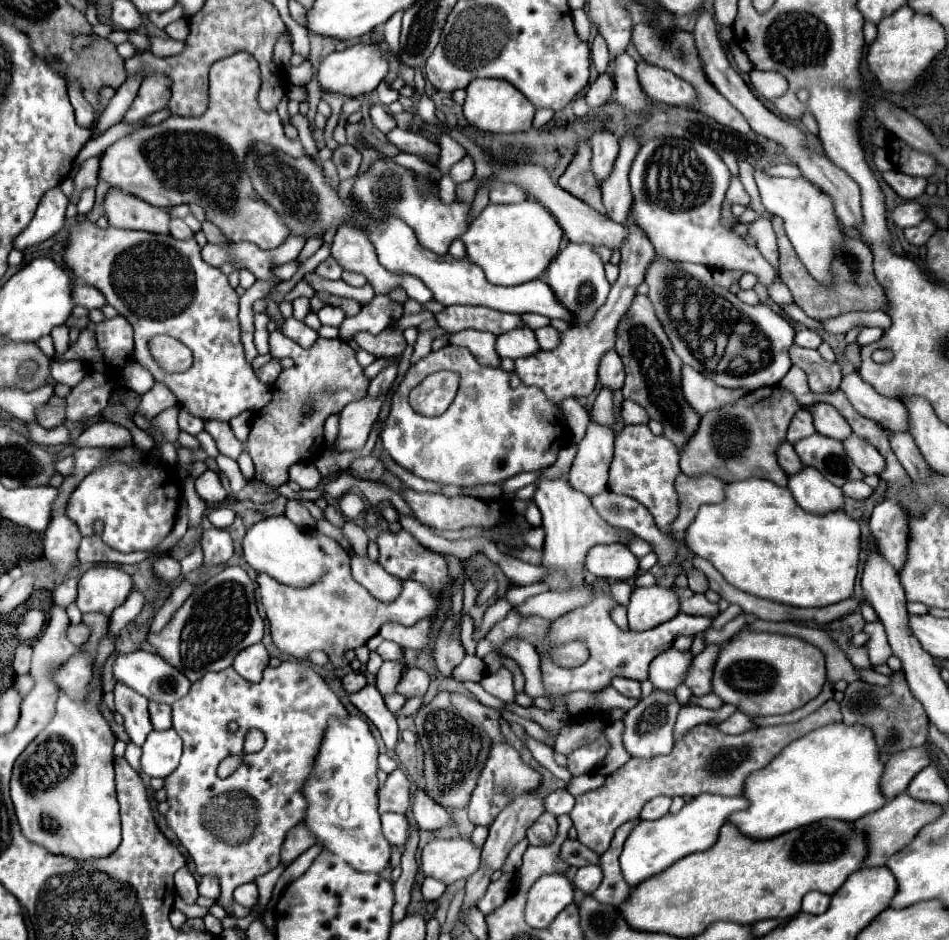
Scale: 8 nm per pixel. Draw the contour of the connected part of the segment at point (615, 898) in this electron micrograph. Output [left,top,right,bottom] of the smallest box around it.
[593,820,641,906]

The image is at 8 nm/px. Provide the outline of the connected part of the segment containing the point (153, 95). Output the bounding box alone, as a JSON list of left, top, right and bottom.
[127,74,171,122]

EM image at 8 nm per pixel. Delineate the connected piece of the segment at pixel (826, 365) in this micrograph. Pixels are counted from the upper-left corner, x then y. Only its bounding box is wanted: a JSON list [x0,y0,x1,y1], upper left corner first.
[789,344,841,392]

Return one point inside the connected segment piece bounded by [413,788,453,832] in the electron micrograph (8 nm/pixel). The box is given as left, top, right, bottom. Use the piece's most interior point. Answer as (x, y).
(430, 816)

